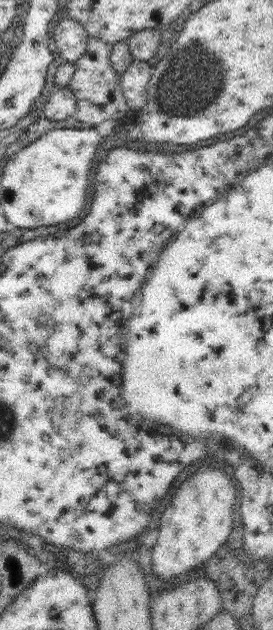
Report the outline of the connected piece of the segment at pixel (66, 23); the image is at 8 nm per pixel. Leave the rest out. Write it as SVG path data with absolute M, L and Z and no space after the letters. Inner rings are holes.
M63 18L53 28L53 44L57 46L57 52L59 52L57 56L61 58L61 62L67 62L67 64L77 62L81 54L85 54L87 40L89 40L87 30L71 18Z

